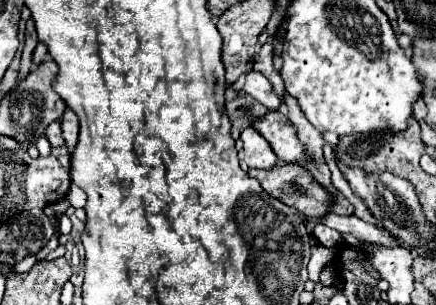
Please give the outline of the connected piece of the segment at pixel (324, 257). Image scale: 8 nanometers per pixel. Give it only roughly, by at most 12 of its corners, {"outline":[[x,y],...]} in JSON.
{"outline":[[311,247],[308,278],[319,282],[321,269],[333,259],[331,249]]}

